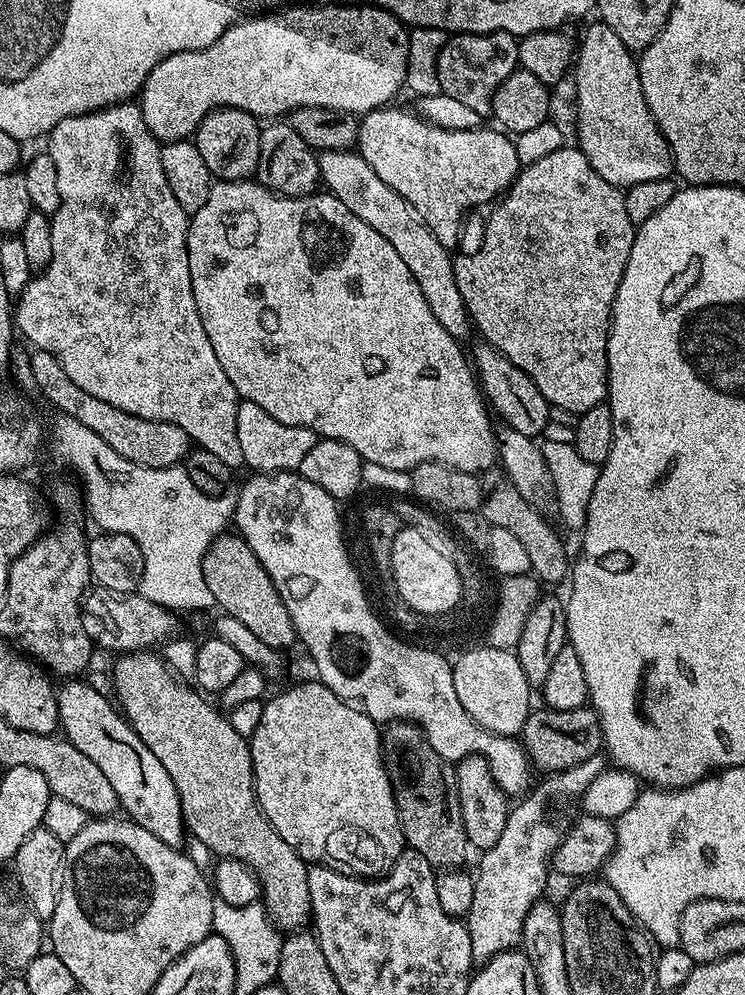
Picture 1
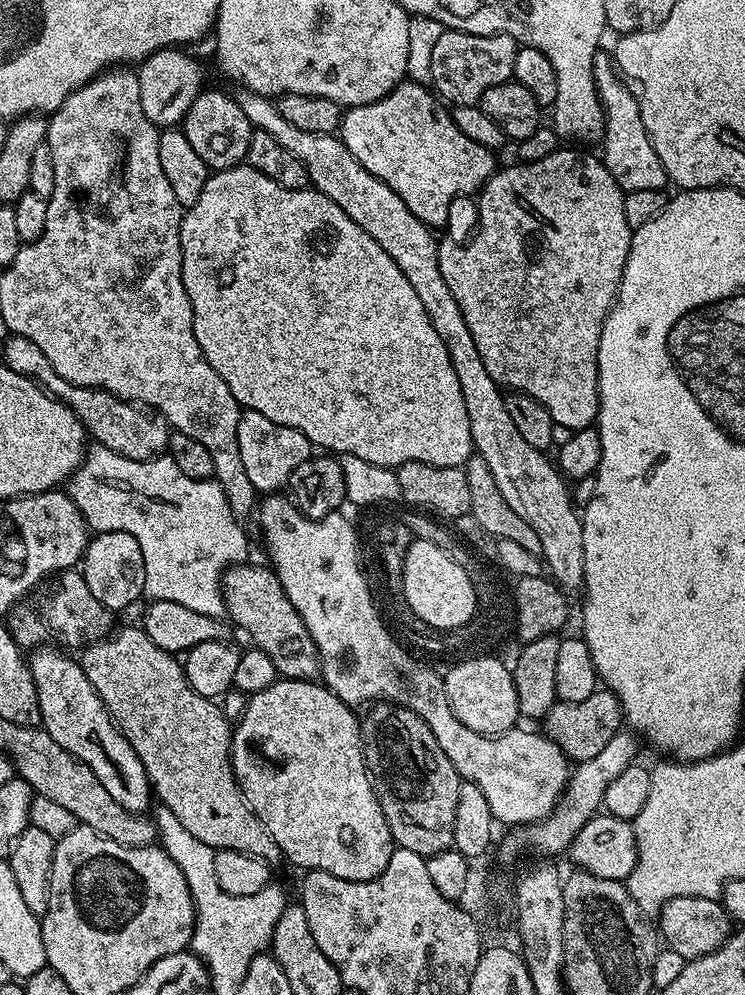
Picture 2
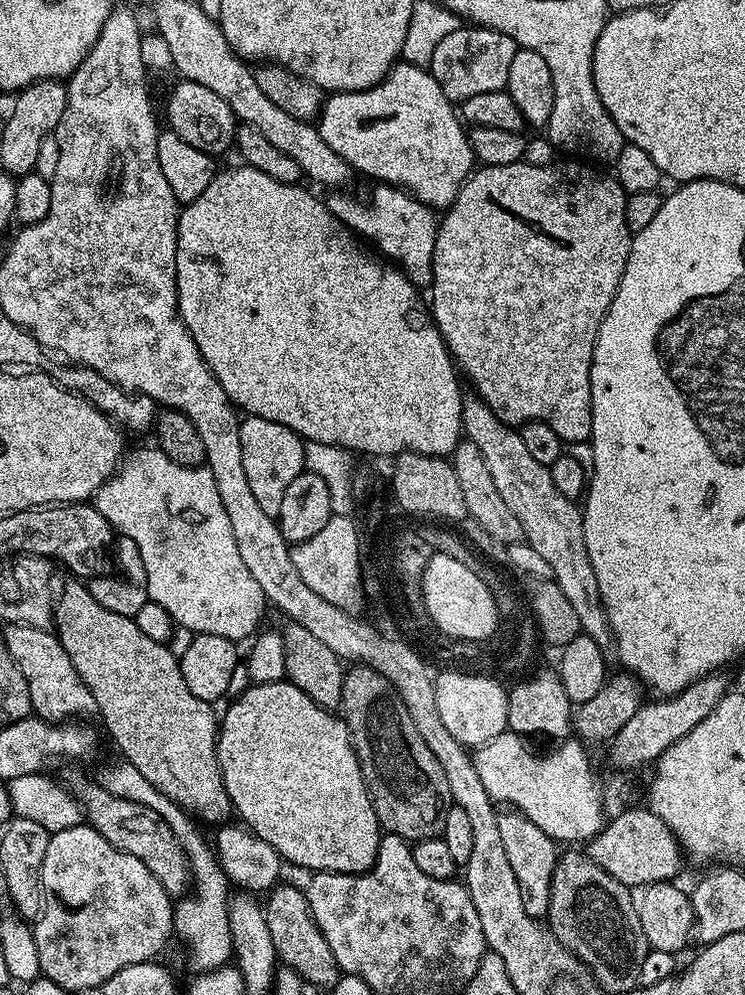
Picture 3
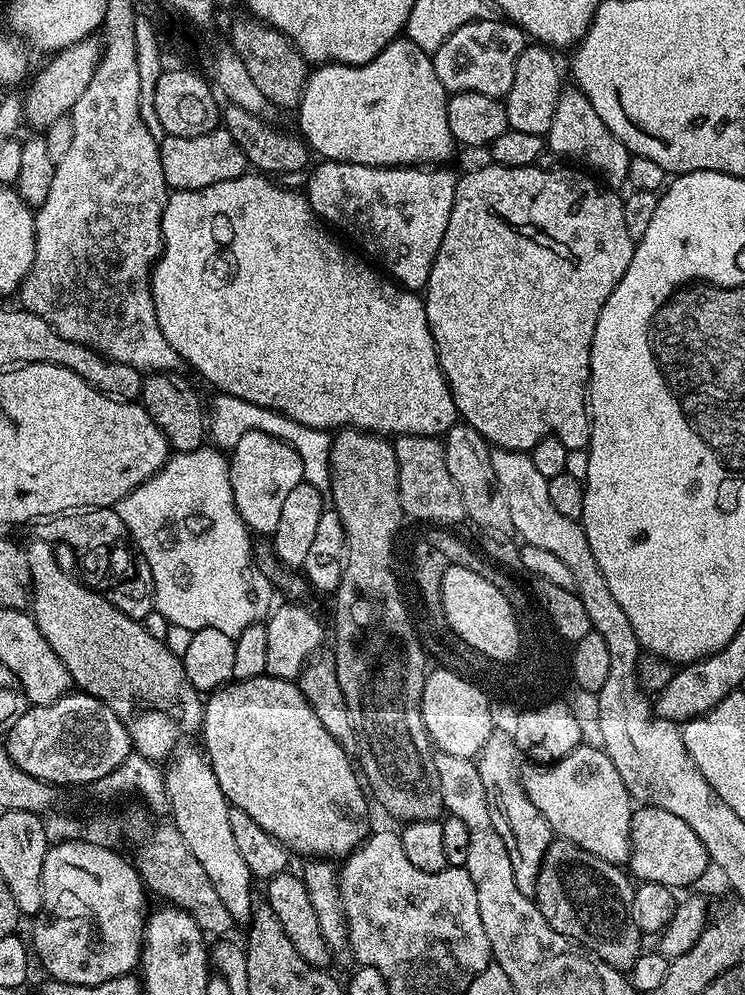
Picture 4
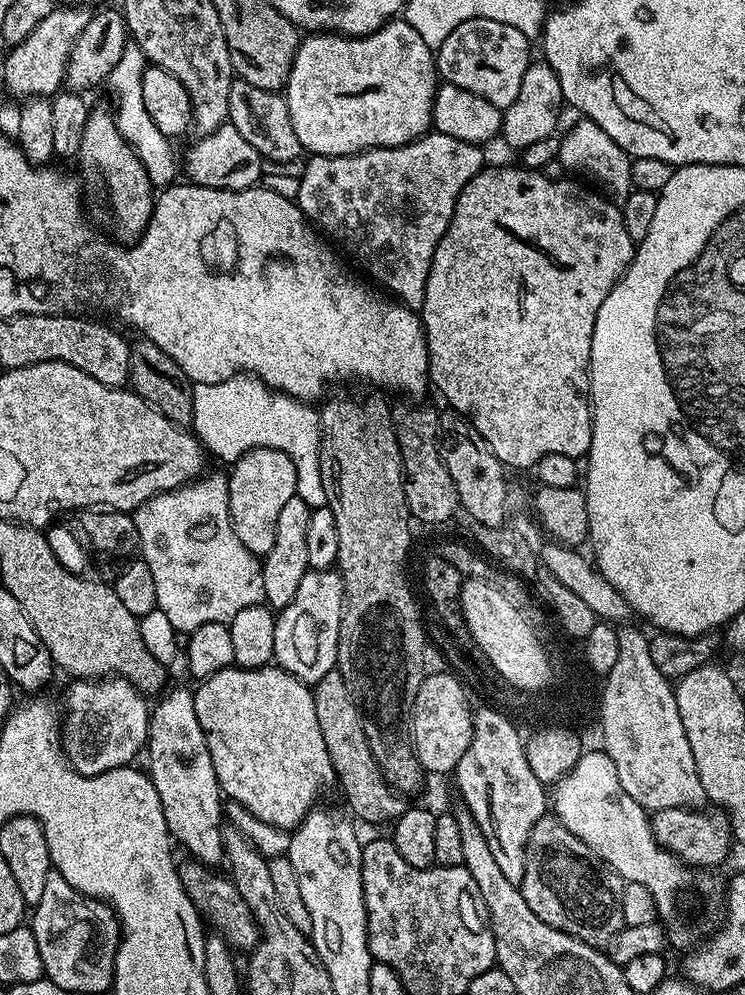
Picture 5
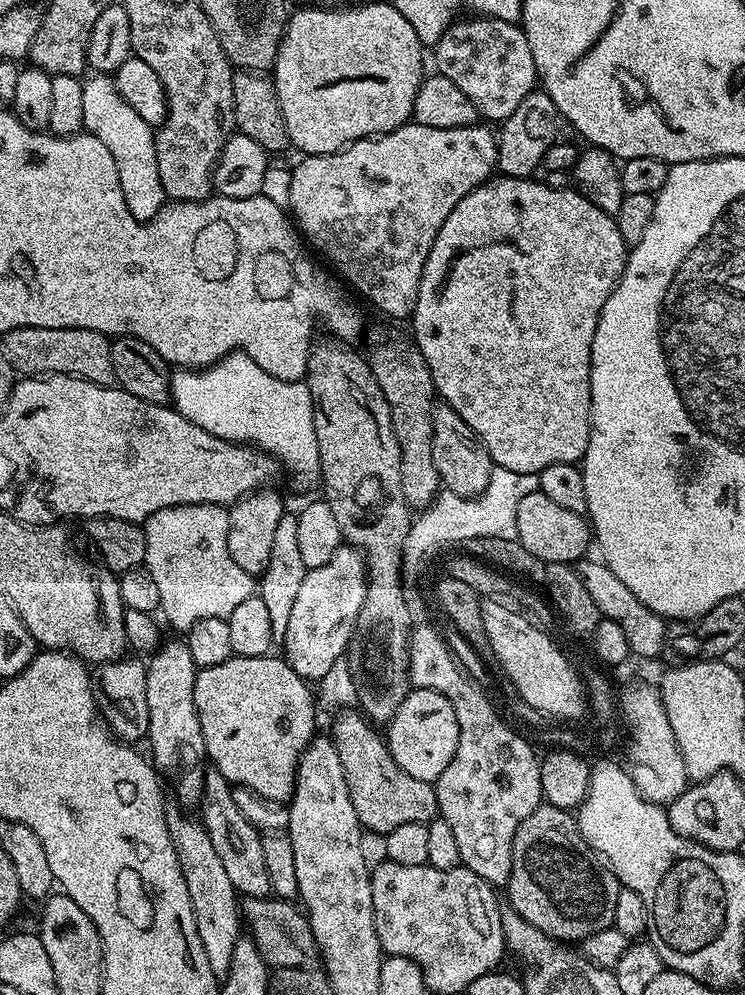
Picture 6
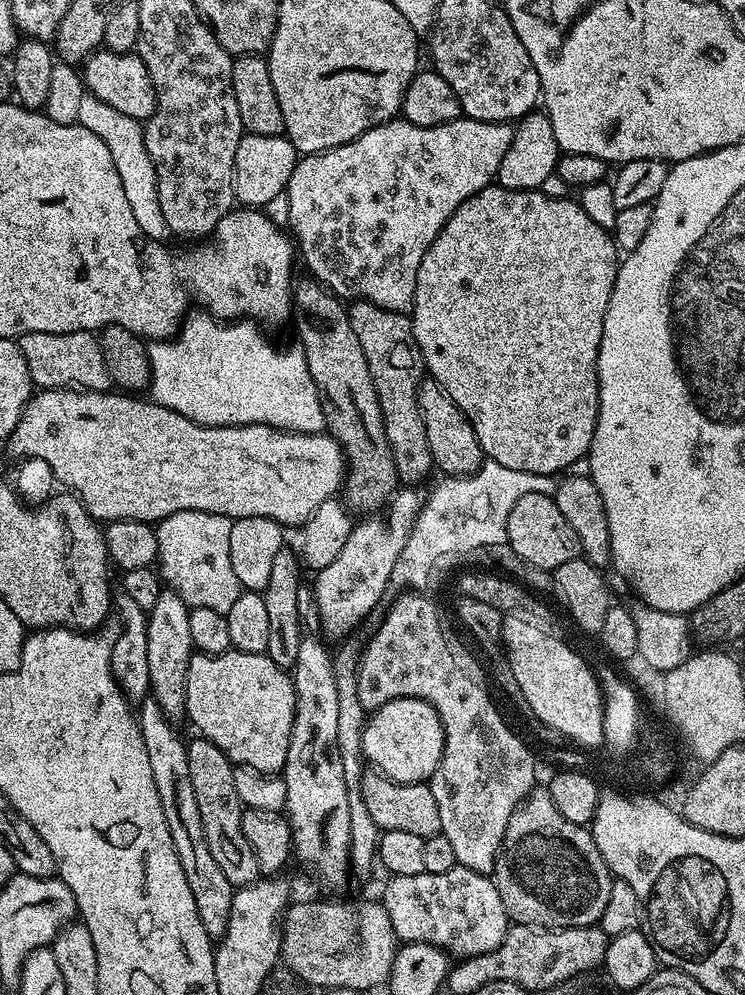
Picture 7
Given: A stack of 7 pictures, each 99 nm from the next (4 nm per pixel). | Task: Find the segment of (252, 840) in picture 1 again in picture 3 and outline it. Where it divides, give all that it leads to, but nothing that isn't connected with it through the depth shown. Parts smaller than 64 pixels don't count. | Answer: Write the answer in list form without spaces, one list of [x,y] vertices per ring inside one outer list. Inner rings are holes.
[[[65,583],[56,602],[54,631],[66,654],[70,654],[74,670],[78,670],[82,682],[86,682],[96,703],[98,716],[104,719],[105,730],[112,735],[121,754],[132,763],[131,767],[179,808],[201,821],[209,820],[212,826],[227,821],[234,809],[222,782],[222,770],[216,753],[218,712],[212,709],[215,707],[209,701],[190,694],[190,686],[186,686],[186,678],[182,678],[177,653],[172,653],[167,643],[148,638],[133,617],[106,610],[106,606],[99,604],[91,591],[80,584],[83,583]]]

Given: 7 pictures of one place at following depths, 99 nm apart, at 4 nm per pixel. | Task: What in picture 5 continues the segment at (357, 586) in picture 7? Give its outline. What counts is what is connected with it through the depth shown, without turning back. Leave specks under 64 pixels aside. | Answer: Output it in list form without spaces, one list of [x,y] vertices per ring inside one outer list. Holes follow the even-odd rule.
[[[310,570],[298,585],[298,594],[284,608],[279,609],[274,626],[274,660],[309,686],[315,686],[336,667],[340,619],[344,613],[344,580],[339,571]]]

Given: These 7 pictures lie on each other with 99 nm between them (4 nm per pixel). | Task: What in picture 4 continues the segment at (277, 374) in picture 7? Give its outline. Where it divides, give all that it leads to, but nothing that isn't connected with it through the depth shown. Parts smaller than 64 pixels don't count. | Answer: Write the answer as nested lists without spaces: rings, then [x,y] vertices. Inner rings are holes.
[[[223,394],[213,395],[211,404],[210,400],[210,440],[217,449],[231,450],[238,442],[238,438],[242,438],[242,434],[246,434],[250,430],[258,430],[262,434],[270,434],[274,438],[278,438],[282,442],[286,442],[298,454],[298,458],[302,458],[302,470],[304,471],[304,479],[310,486],[314,486],[314,490],[318,490],[318,494],[327,497],[332,490],[330,482],[330,474],[332,471],[328,469],[330,466],[330,450],[332,449],[332,436],[323,428],[307,428],[298,422],[294,422],[290,418],[286,418],[280,412],[275,412],[269,408],[262,406],[254,406],[254,402],[246,402],[242,398],[234,398],[233,396],[225,396]]]

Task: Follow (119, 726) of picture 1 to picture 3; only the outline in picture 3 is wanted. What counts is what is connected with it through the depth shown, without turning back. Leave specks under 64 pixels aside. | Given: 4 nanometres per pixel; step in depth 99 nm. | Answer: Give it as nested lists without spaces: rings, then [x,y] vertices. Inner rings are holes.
[[[10,624],[3,630],[2,639],[10,650],[10,658],[14,658],[18,670],[22,670],[22,678],[28,683],[35,715],[41,720],[64,722],[69,718],[88,718],[84,716],[97,711],[86,682],[82,682],[78,670],[74,670],[74,662],[70,662],[70,654],[66,654],[55,631],[21,624]]]

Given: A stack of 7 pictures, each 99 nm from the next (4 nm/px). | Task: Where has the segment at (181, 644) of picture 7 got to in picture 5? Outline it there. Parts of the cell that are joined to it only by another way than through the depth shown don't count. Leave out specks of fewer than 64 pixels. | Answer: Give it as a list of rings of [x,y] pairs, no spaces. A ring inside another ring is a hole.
[[[172,688],[159,697],[160,700],[150,712],[148,721],[148,743],[146,757],[148,765],[146,771],[154,782],[154,790],[158,790],[158,798],[162,802],[162,814],[166,814],[166,826],[173,841],[188,851],[191,859],[205,865],[223,865],[224,859],[224,805],[220,783],[214,774],[214,762],[210,758],[210,750],[206,742],[206,734],[198,722],[198,714],[194,710],[194,692],[188,688]]]

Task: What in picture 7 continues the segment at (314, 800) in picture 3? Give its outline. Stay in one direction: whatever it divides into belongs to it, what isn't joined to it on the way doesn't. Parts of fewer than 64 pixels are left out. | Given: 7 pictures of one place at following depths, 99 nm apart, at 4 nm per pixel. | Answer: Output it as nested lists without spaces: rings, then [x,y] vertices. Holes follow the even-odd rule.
[[[229,650],[223,652],[221,656],[206,656],[203,654],[193,654],[190,658],[190,666],[186,670],[186,690],[184,691],[184,710],[187,719],[192,719],[192,724],[197,728],[199,735],[205,740],[214,742],[214,746],[218,746],[218,750],[222,750],[222,754],[226,754],[226,758],[232,761],[233,765],[239,766],[245,764],[259,772],[276,774],[283,769],[286,762],[286,750],[290,750],[290,738],[292,737],[292,727],[294,726],[294,714],[296,713],[296,691],[292,685],[292,677],[285,669],[282,669],[270,659],[267,654],[259,652],[258,654],[250,654],[249,652],[237,652]]]

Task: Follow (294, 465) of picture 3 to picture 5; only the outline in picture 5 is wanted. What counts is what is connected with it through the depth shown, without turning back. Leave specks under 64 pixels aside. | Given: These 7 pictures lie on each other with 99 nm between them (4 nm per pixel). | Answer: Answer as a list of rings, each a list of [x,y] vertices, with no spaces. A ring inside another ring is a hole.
[[[255,448],[235,461],[232,473],[227,473],[229,490],[229,516],[238,542],[252,552],[253,557],[268,555],[274,546],[274,534],[278,530],[278,514],[282,506],[296,495],[296,471],[294,462],[282,450]]]

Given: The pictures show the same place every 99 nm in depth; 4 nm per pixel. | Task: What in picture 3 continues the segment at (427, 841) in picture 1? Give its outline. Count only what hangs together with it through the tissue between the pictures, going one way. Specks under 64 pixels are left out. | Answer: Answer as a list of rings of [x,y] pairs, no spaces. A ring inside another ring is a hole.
[[[356,664],[345,671],[340,708],[344,725],[352,739],[352,748],[360,763],[364,784],[372,795],[372,805],[381,829],[409,842],[443,837],[446,814],[452,804],[450,786],[438,758],[434,758],[430,746],[426,746],[422,734],[418,734],[410,719],[410,710],[404,704],[404,699],[396,693],[396,687],[368,665]]]

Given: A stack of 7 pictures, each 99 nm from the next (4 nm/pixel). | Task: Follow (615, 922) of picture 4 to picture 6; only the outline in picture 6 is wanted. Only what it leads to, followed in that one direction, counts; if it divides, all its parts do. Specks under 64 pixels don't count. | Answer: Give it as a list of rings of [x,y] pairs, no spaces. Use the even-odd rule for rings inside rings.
[[[541,802],[534,814],[518,826],[512,843],[507,903],[530,926],[538,926],[553,940],[583,942],[590,934],[611,928],[621,887],[615,872],[602,863],[582,838],[569,809]]]

